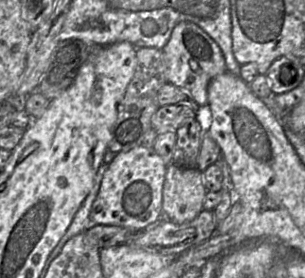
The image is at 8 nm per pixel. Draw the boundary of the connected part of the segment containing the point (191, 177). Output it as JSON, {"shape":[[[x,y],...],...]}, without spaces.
{"shape":[[[169,164],[163,186],[163,217],[178,224],[192,221],[203,210],[206,192],[203,172],[197,167]]]}

